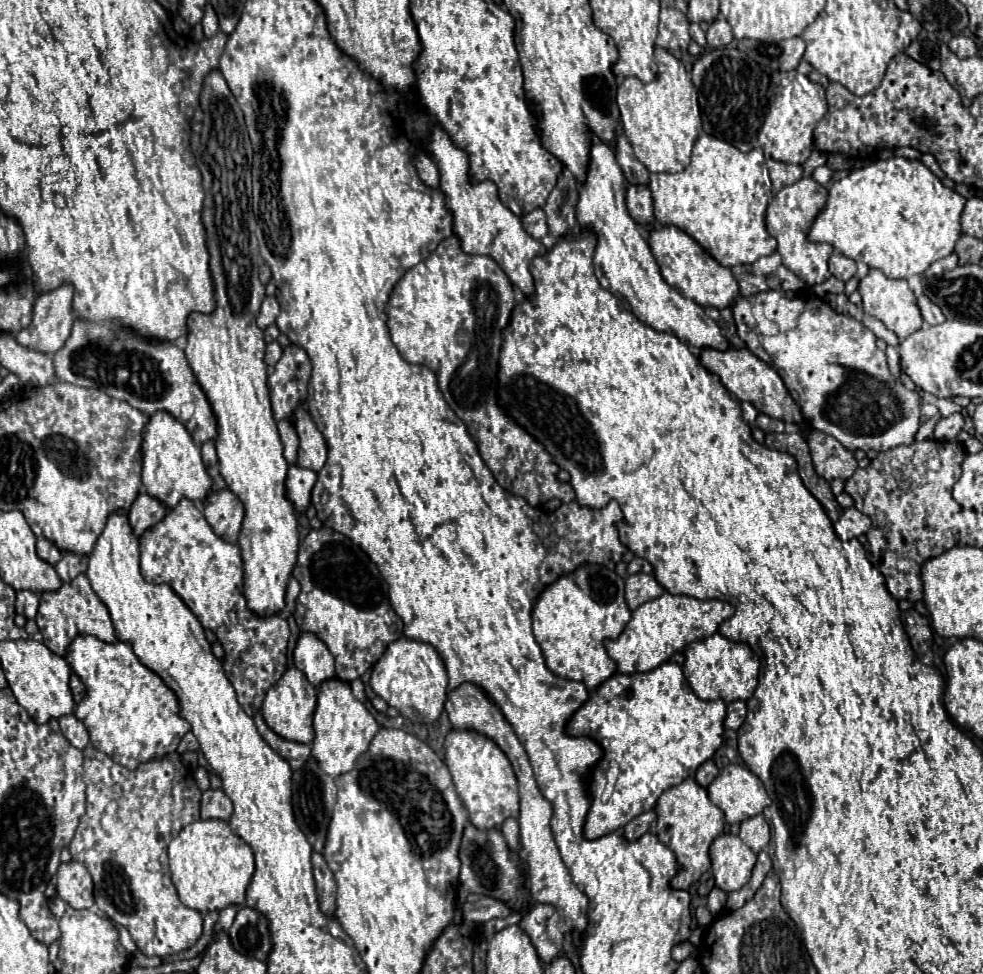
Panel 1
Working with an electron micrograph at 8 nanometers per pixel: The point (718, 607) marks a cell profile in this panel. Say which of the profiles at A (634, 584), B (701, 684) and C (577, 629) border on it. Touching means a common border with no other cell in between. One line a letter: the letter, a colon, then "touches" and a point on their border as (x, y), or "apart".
A: touches (648, 600)
B: touches (699, 640)
C: touches (615, 638)

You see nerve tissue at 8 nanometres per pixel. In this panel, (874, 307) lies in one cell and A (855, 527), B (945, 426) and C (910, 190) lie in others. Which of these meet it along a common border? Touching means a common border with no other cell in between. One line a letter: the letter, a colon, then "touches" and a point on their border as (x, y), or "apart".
A: apart
B: apart
C: touches (886, 274)

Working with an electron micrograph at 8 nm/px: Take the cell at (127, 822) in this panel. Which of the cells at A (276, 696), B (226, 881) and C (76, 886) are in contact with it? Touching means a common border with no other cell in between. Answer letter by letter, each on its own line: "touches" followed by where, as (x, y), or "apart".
A: apart
B: touches (178, 895)
C: touches (90, 876)

